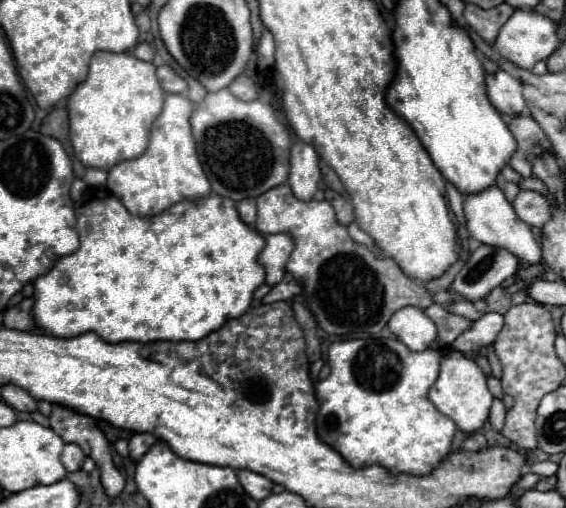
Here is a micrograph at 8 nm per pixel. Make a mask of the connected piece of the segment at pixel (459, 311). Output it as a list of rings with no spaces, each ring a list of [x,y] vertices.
[[[458,301],[458,303],[452,305],[452,309],[448,309],[448,311],[454,313],[454,315],[462,315],[462,317],[466,317],[466,319],[470,319],[470,321],[476,321],[476,319],[482,317],[482,313],[476,311],[476,307],[474,307],[472,303],[468,303],[468,301]]]

